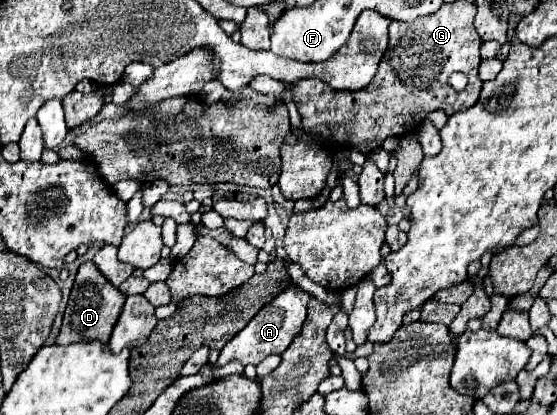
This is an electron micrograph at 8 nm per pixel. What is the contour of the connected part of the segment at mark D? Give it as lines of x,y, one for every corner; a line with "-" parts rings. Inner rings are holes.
87,261
79,267
73,289
71,289
71,297
63,315
63,327
61,333
57,337
59,345
69,345
69,343
77,343
77,341
93,341
99,339
103,343
109,341
111,333
113,333
113,325
121,313
121,307
125,303
127,297
121,295
121,291
117,287
113,287
95,267
93,261

